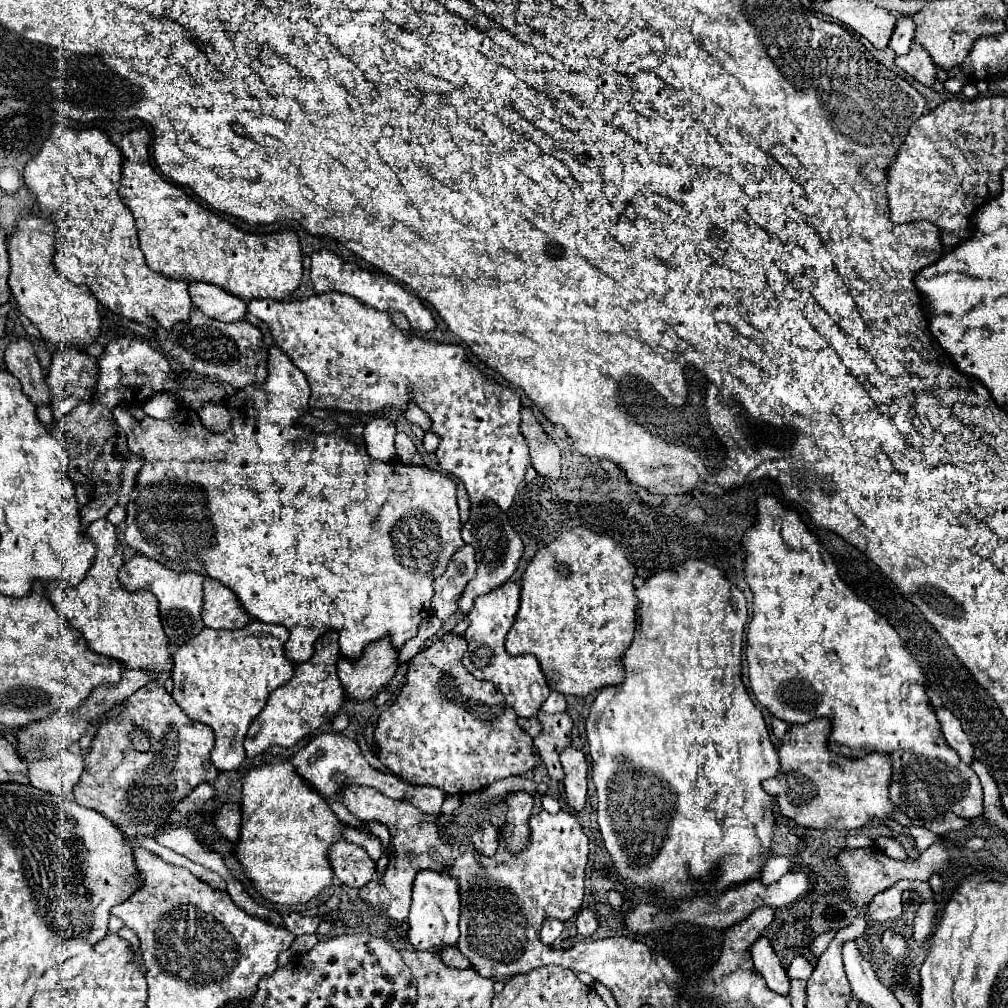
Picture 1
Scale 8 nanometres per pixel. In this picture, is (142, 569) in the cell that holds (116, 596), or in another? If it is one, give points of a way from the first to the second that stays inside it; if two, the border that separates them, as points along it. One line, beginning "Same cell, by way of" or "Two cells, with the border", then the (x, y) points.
Two cells, with the border (124, 562), (123, 567), (119, 570), (121, 584), (124, 586), (124, 589), (134, 591), (145, 589), (146, 591), (151, 591), (156, 596), (163, 627)

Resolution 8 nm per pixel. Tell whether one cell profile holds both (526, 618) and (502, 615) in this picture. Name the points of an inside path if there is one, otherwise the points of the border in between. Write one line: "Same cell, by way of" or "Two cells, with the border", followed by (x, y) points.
Two cells, with the border (520, 584), (520, 606), (514, 619), (513, 627), (507, 634), (505, 650), (511, 656), (532, 654), (539, 660), (542, 671)

